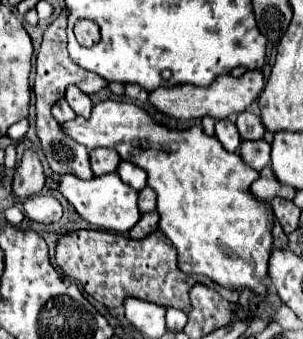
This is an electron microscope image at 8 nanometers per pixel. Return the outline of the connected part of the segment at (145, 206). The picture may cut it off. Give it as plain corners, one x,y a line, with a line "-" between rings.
149,186
139,192
139,210
141,210
143,214
155,210
155,190
151,190

